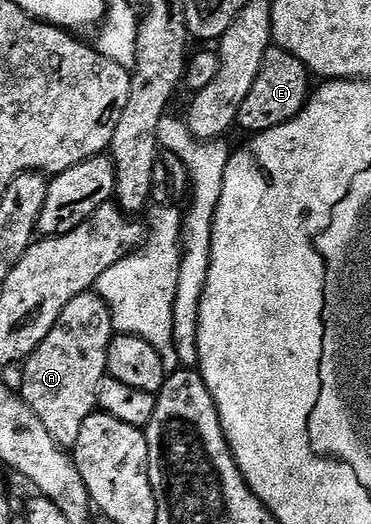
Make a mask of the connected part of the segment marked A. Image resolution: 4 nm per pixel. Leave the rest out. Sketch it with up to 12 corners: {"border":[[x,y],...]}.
{"border":[[98,292],[69,300],[21,396],[74,448],[116,336]]}

